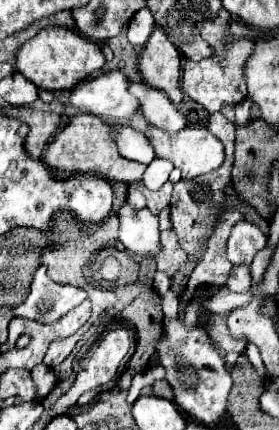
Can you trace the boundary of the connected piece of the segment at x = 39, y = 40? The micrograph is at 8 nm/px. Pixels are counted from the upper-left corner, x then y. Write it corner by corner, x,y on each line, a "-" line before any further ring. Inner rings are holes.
48,26
40,30
34,38
20,46
16,54
16,70
24,74
36,88
44,90
72,90
80,80
86,80
90,74
102,70
104,54
98,44
82,38
70,28

